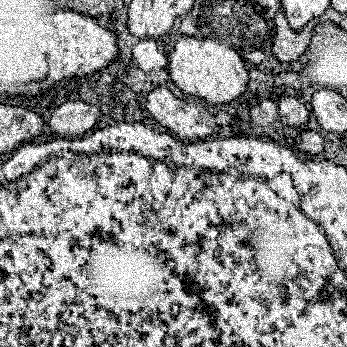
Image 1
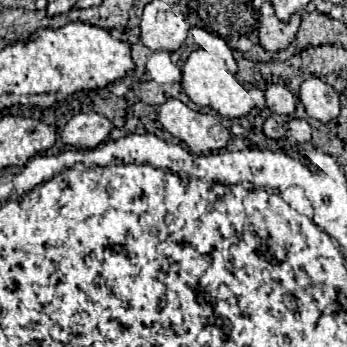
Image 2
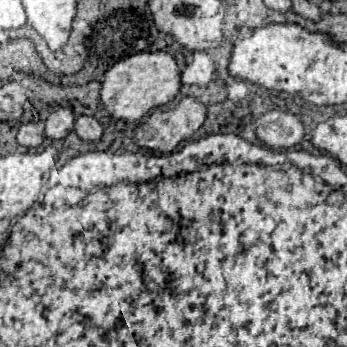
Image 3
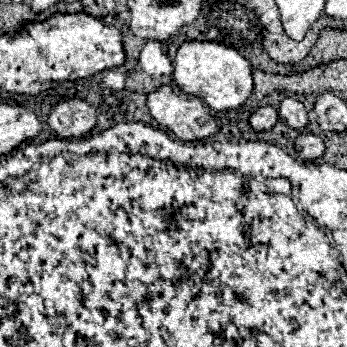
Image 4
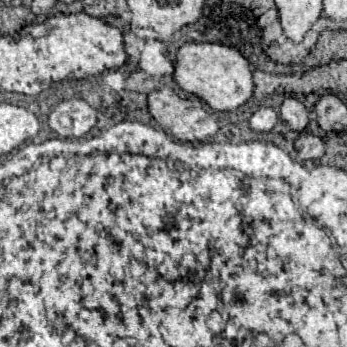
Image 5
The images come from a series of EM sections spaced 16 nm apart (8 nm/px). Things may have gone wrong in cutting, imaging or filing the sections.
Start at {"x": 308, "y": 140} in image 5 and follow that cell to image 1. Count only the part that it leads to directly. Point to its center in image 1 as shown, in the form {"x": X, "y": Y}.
{"x": 309, "y": 142}

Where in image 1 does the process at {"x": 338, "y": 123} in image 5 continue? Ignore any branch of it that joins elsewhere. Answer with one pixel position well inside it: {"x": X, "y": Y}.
{"x": 334, "y": 112}

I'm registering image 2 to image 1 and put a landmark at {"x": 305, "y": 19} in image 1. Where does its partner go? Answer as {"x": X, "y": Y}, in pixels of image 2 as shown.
{"x": 292, "y": 7}

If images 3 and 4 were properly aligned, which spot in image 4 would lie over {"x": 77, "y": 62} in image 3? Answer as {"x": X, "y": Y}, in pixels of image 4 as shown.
{"x": 275, "y": 51}

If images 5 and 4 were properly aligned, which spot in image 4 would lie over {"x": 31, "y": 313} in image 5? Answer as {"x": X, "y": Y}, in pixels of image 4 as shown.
{"x": 31, "y": 313}

